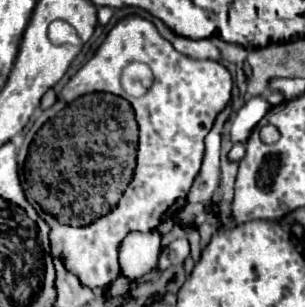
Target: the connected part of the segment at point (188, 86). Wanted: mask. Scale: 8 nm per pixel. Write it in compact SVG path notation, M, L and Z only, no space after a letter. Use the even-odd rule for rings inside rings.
M128 16L108 32L96 54L58 94L58 100L70 104L80 96L96 92L120 96L134 108L140 130L134 178L116 208L88 226L72 228L42 212L42 218L50 224L54 256L62 258L68 272L88 288L104 288L120 276L118 250L132 230L156 230L164 220L174 218L186 206L188 192L202 166L204 136L210 132L216 114L232 98L232 76L228 68L216 60L196 60L180 54L158 34L150 20ZM130 62L146 62L154 70L154 84L142 98L132 98L120 88L120 72Z

